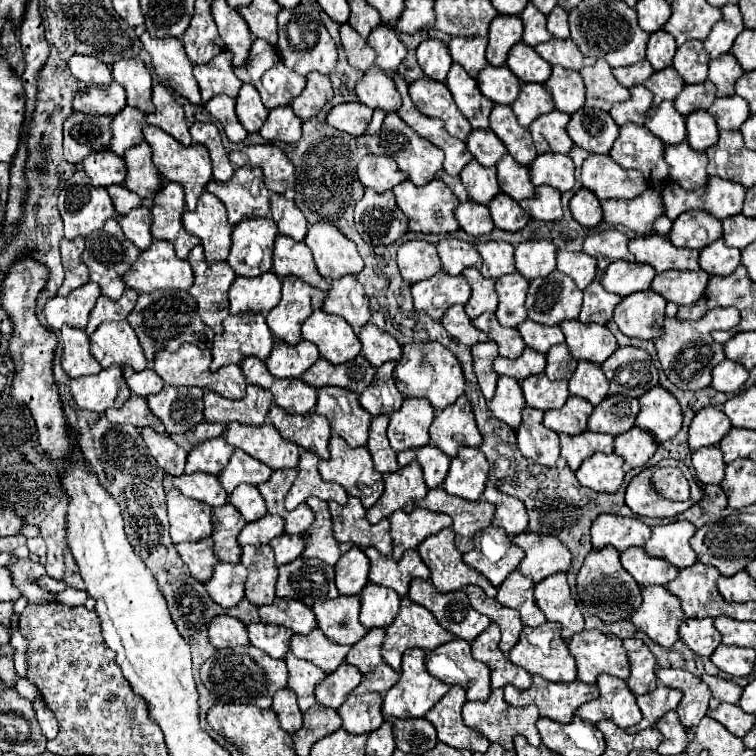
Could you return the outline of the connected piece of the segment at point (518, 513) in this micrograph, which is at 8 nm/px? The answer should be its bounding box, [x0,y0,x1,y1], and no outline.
[483,488,527,534]

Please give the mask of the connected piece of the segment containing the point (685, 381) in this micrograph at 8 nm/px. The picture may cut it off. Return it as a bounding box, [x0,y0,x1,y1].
[653,308,739,390]

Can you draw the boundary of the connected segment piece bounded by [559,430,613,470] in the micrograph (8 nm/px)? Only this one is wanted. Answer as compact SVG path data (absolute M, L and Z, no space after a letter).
M585 432L577 436L569 434L559 434L561 440L561 456L567 460L571 470L577 470L583 460L593 456L595 452L613 452L611 448L611 436L609 434L599 434L599 432Z

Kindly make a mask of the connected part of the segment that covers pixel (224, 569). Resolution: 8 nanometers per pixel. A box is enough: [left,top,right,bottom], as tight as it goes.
[205,562,247,608]

